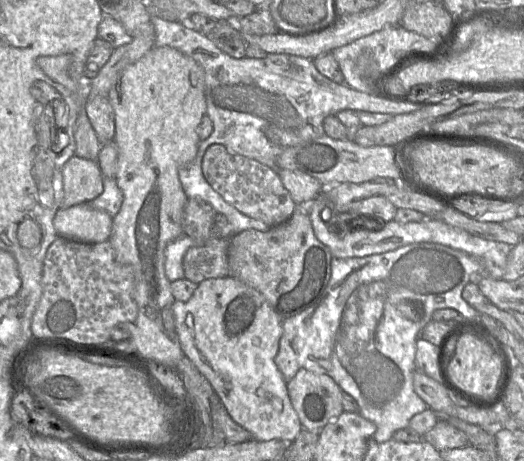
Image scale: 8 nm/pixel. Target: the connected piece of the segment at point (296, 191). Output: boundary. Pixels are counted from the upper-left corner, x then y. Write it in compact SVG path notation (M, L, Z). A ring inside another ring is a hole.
M277 169L277 172L297 205L317 198L324 190L321 182L306 173L289 169Z

